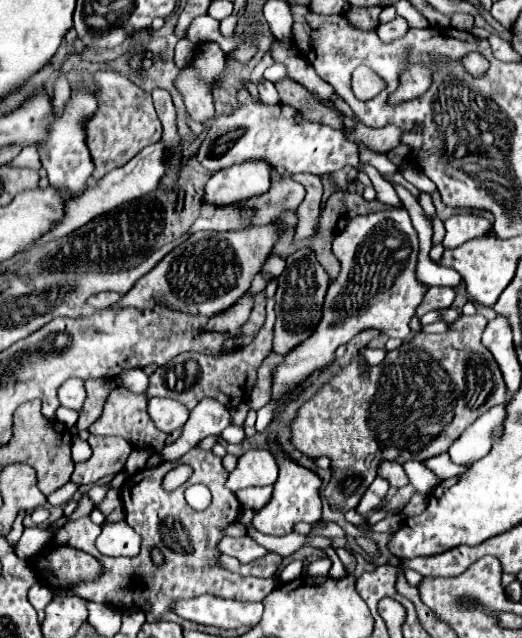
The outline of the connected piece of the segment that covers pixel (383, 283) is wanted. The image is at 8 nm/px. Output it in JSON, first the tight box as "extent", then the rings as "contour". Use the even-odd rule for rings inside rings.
{"extent":[272,208,428,418],"contour":[[[402,208],[378,210],[352,218],[344,232],[334,238],[332,252],[340,260],[340,274],[330,280],[324,296],[322,318],[314,332],[294,346],[274,372],[272,400],[280,402],[274,418],[284,412],[288,400],[294,400],[304,392],[308,376],[334,362],[336,348],[362,330],[384,330],[388,337],[404,340],[411,332],[410,318],[428,289],[416,280],[414,274],[418,234],[408,212]]]}

